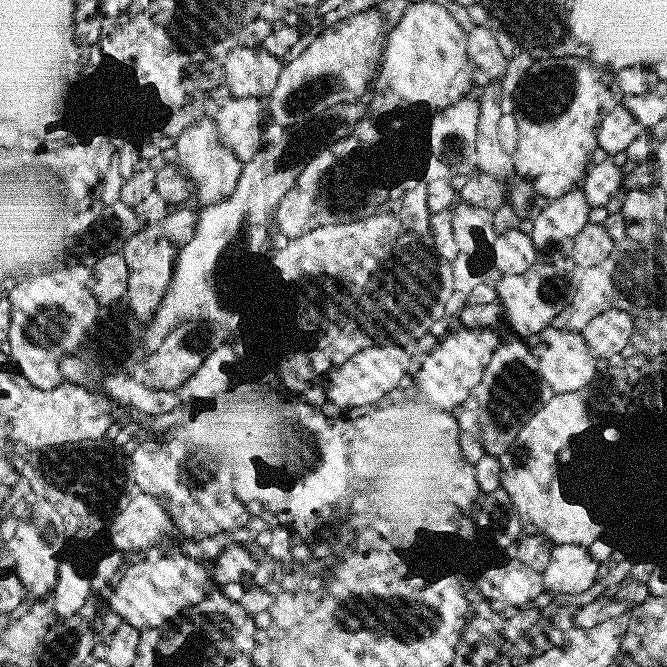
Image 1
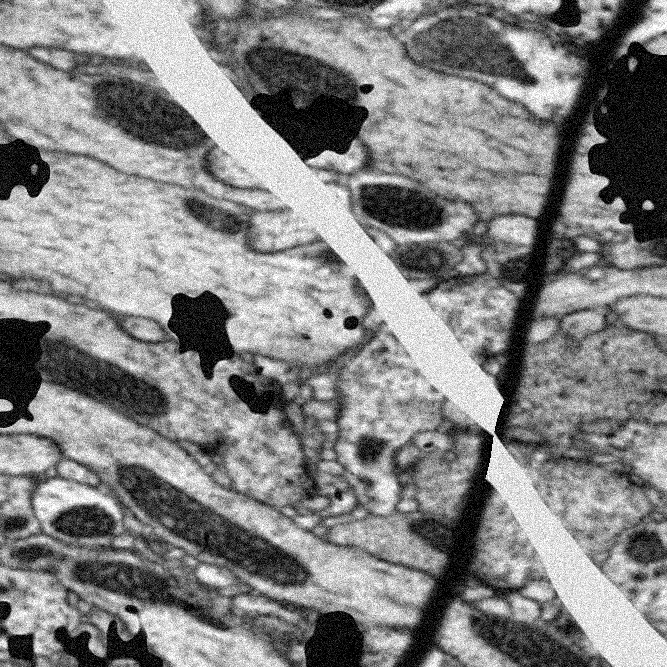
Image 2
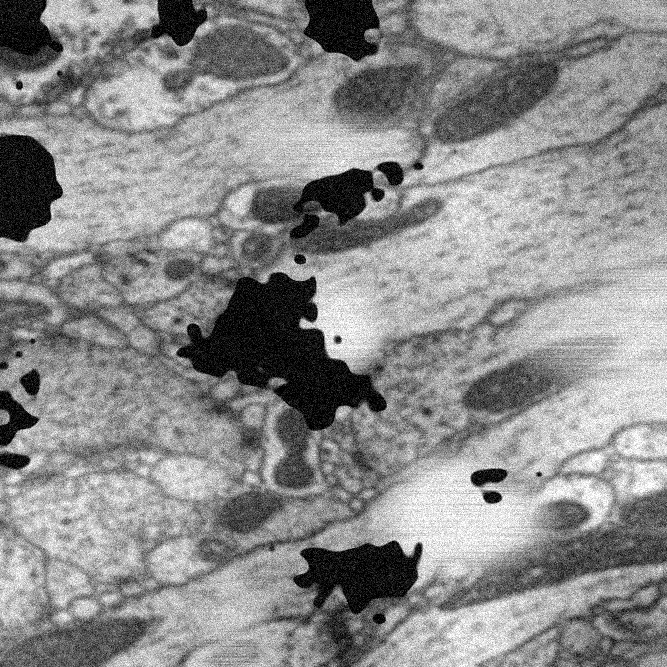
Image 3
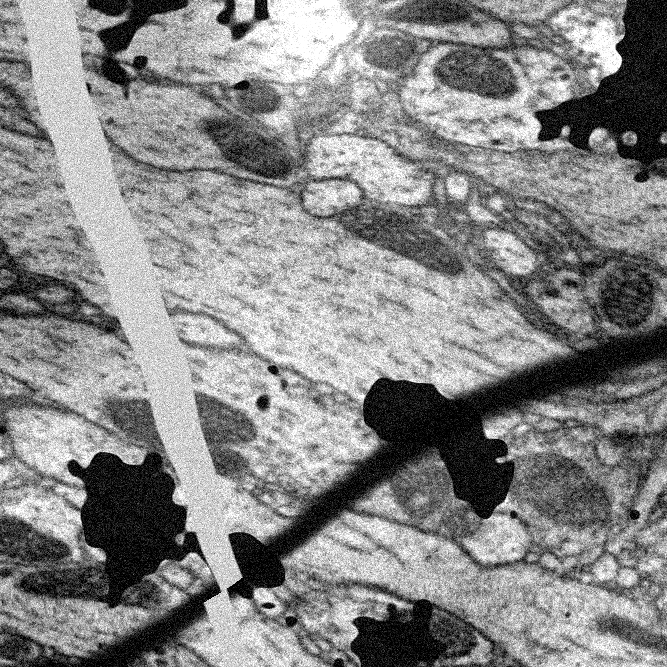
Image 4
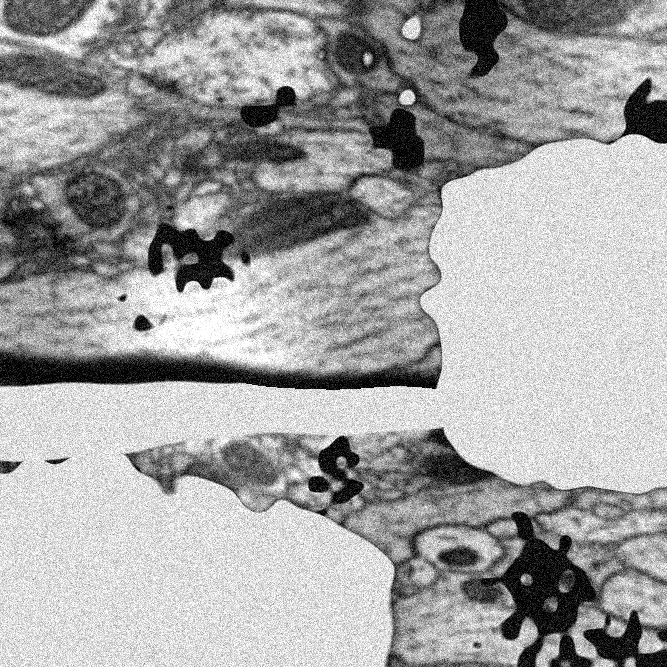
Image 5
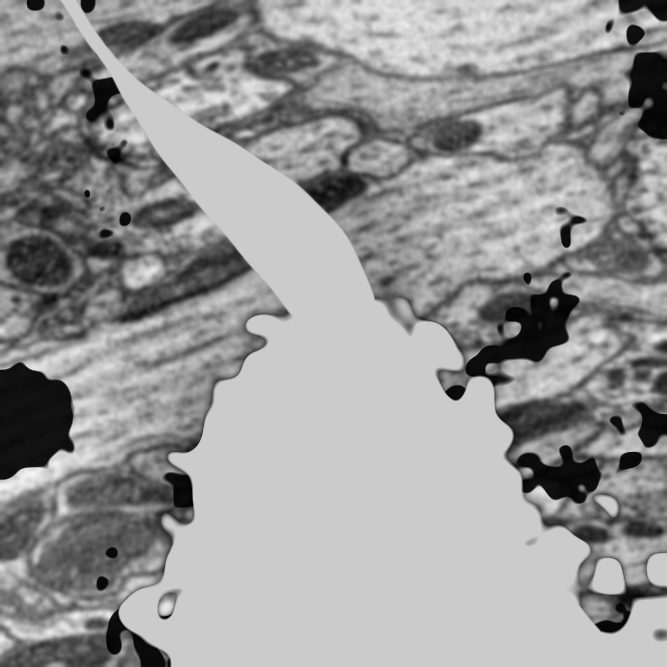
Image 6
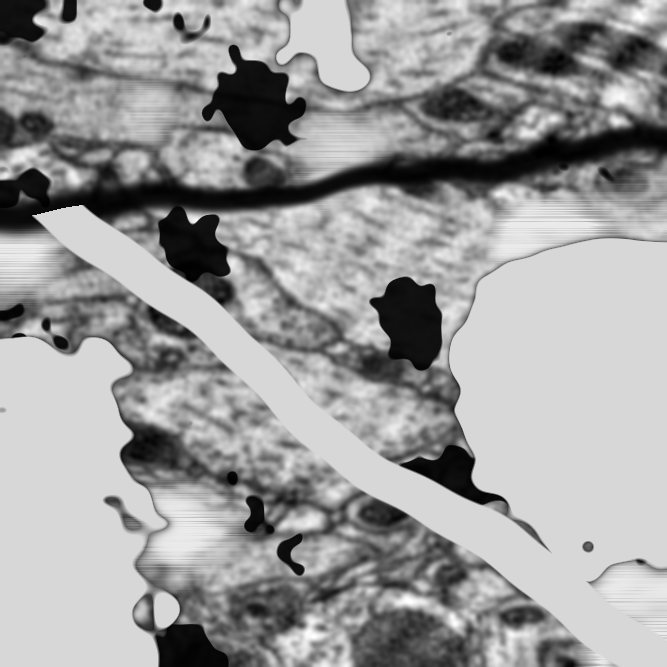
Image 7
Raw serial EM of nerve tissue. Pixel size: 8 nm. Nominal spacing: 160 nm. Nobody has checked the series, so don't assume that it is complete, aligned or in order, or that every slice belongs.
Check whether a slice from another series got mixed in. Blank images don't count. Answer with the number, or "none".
1

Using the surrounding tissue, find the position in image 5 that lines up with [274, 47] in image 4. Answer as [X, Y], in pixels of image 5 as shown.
[487, 82]

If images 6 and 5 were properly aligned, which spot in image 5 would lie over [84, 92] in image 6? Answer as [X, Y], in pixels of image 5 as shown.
[159, 25]

